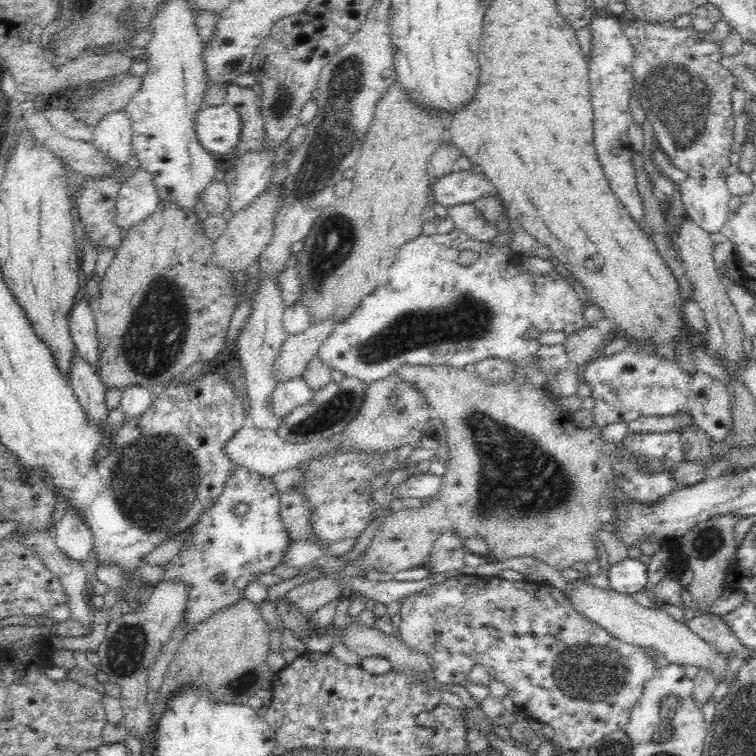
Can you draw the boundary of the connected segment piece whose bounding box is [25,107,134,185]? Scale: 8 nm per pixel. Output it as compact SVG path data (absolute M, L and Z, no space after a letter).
M42 107L32 110L26 115L27 127L33 130L34 139L42 145L46 145L50 151L56 153L56 156L62 159L62 162L66 163L66 170L74 171L86 179L88 178L113 178L117 180L120 185L124 182L128 182L134 174L134 169L128 165L128 163L118 163L114 159L106 156L102 151L98 150L96 145L91 142L71 139L66 135L57 132L46 119Z

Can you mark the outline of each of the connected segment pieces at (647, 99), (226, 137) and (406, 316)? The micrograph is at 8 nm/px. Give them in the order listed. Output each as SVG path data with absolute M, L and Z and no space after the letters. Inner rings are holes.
M636 18L629 23L623 24L623 32L634 48L633 96L636 96L643 109L646 121L652 124L655 145L666 153L678 170L686 174L686 178L676 185L681 194L681 202L687 210L686 217L708 234L719 232L727 220L728 204L732 197L724 172L731 165L730 153L735 134L735 112L731 94L736 89L737 82L734 74L722 66L725 58L721 50L723 44L712 39L711 31L699 32L690 25L676 28L673 20L647 22Z
M224 103L202 106L197 112L195 130L204 150L224 155L238 142L242 124L237 110Z
M453 227L448 233L440 234L435 233L432 235L420 235L414 238L414 240L408 241L402 245L402 248L396 253L396 258L392 266L388 270L388 280L376 287L372 293L367 294L356 306L355 311L351 315L348 315L345 319L342 319L336 328L332 331L332 334L326 338L326 342L320 346L317 352L320 355L320 359L324 360L324 363L331 368L337 368L344 372L348 376L356 376L358 379L370 384L374 381L379 381L388 377L394 373L402 363L408 363L412 365L427 364L427 365L445 365L446 367L453 367L457 369L470 368L476 363L480 362L484 357L498 357L502 359L510 359L510 361L524 361L529 356L534 356L540 348L540 340L538 337L525 338L526 332L530 328L535 328L539 334L544 332L564 332L566 335L574 334L580 329L586 326L586 322L583 319L583 303L581 302L576 290L570 285L570 279L553 274L538 274L527 272L523 267L523 264L518 262L512 262L512 242L502 244L499 247L494 247L494 241L482 242L480 239L470 237L468 233L460 231L460 229ZM464 250L473 250L478 254L478 260L474 264L460 264L459 254Z

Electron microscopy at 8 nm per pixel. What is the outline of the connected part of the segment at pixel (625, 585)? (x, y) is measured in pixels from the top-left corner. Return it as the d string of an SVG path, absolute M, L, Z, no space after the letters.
M627 557L614 562L609 570L611 588L624 595L644 591L647 578L647 566L638 558Z

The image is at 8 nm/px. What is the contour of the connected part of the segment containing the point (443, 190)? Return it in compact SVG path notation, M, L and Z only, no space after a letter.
M480 169L460 170L438 175L431 185L431 200L446 206L468 204L488 192L494 193L492 181Z

